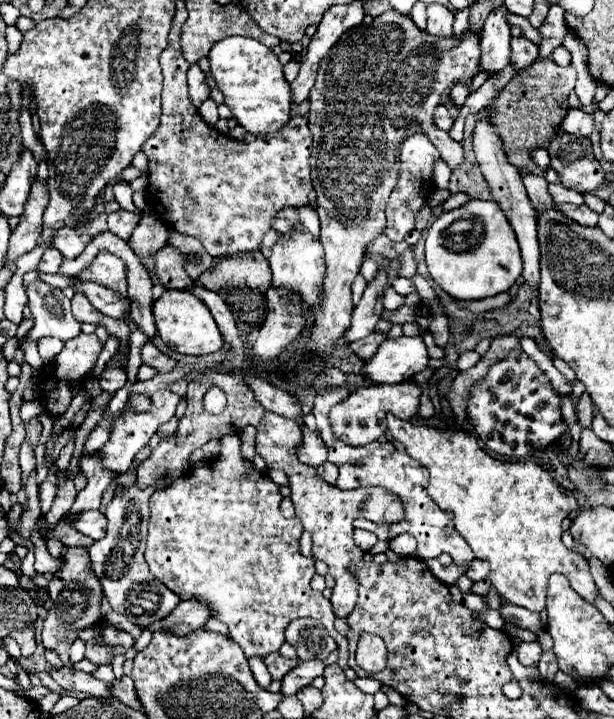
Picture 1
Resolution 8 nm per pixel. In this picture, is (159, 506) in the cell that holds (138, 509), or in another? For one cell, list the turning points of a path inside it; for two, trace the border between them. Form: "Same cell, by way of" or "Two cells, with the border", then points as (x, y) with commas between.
Two cells, with the border (169, 483), (166, 488), (157, 490), (150, 497), (149, 523), (146, 550), (144, 551), (145, 560), (152, 575), (157, 577), (166, 586)

